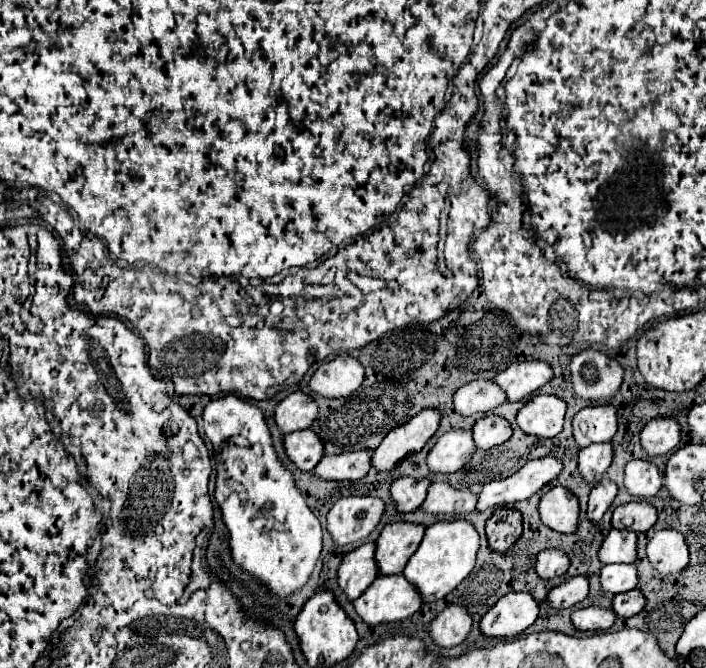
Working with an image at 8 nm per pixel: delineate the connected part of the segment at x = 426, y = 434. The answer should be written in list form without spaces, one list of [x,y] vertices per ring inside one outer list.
[[[422,409],[406,425],[390,431],[380,447],[372,453],[372,467],[376,471],[392,469],[406,455],[422,451],[428,439],[438,431],[440,417],[440,409]]]

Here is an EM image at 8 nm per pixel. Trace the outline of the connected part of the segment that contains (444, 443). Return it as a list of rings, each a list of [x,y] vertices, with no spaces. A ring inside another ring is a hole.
[[[448,431],[444,433],[436,445],[428,453],[428,469],[432,473],[456,473],[460,471],[474,455],[476,445],[472,439],[472,431]]]

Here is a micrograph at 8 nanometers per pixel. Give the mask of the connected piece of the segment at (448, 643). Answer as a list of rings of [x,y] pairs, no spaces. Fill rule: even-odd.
[[[450,605],[432,623],[430,635],[440,647],[454,647],[462,643],[472,629],[472,617],[466,607]]]

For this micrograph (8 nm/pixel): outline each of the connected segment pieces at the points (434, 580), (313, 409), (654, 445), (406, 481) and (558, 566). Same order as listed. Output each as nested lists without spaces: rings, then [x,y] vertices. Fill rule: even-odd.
[[[466,519],[438,521],[426,529],[418,551],[410,557],[404,569],[404,575],[408,581],[412,581],[412,585],[418,587],[426,603],[444,599],[474,569],[478,547],[480,547],[480,535],[470,521]]]
[[[296,391],[276,405],[274,417],[282,433],[292,433],[298,429],[302,431],[308,429],[318,417],[318,403],[310,395]]]
[[[674,417],[650,419],[642,429],[642,447],[648,455],[670,453],[680,443],[680,425]]]
[[[414,477],[396,479],[390,489],[392,499],[396,503],[396,509],[402,513],[416,511],[424,503],[430,483],[432,483],[430,479],[414,479]]]
[[[546,549],[538,555],[538,561],[536,561],[536,573],[542,579],[562,577],[568,571],[568,567],[570,567],[570,559],[560,549]]]

